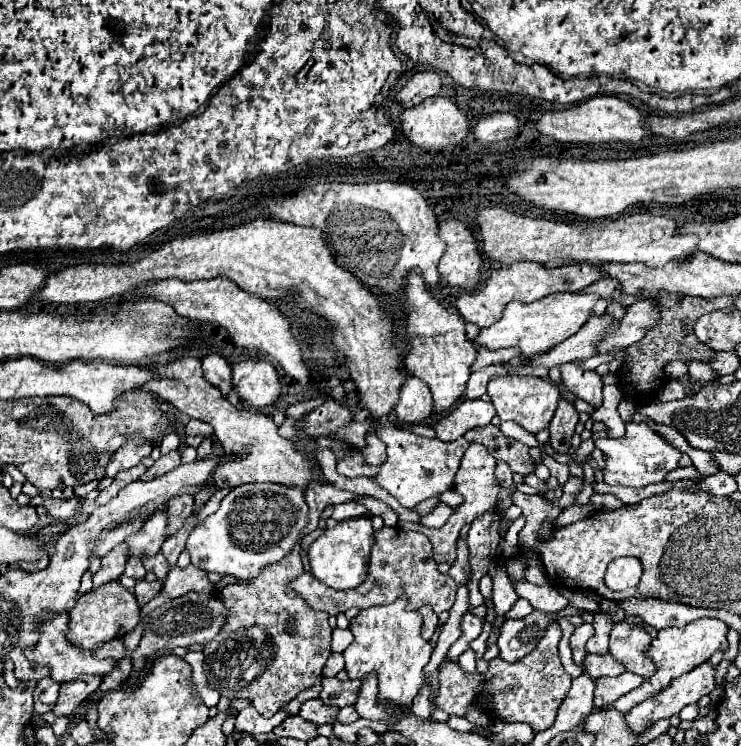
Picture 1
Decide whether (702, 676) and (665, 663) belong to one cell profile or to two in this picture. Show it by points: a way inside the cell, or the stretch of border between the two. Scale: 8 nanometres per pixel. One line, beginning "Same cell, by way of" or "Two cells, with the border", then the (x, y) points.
Two cells, with the border (661, 691), (673, 679), (679, 678), (682, 674), (687, 674), (690, 670), (695, 670), (696, 666), (700, 666), (702, 662), (709, 661)

